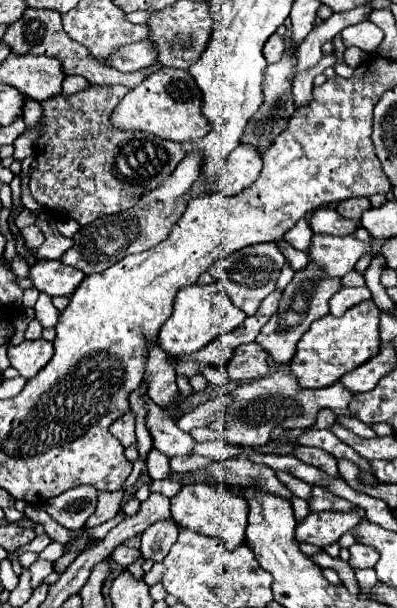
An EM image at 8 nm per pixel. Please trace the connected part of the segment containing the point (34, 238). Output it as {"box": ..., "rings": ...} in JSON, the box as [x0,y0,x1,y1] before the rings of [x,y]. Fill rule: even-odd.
{"box":[20,226,44,250],"rings":[[[26,226],[20,230],[20,234],[22,234],[22,238],[30,250],[36,250],[44,242],[44,234],[36,226]]]}

